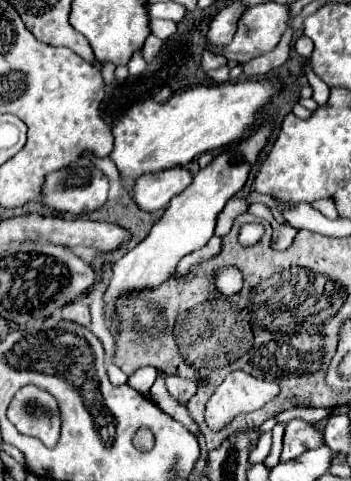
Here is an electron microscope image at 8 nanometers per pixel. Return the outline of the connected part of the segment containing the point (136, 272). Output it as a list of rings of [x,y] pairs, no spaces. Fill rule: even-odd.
[[[270,119],[262,121],[260,129],[252,137],[242,139],[240,143],[234,145],[234,149],[224,151],[206,169],[200,169],[196,173],[194,181],[180,195],[176,195],[170,201],[170,207],[154,223],[148,237],[144,241],[140,241],[132,251],[128,251],[122,259],[118,259],[114,263],[114,277],[112,277],[112,281],[106,289],[106,295],[104,295],[106,319],[112,317],[114,303],[122,293],[158,287],[160,283],[164,283],[174,273],[178,261],[186,253],[206,245],[206,241],[214,235],[214,225],[216,225],[218,213],[224,209],[226,201],[230,197],[234,197],[244,187],[252,163],[256,161],[262,147],[268,143],[270,131],[272,131],[272,121]]]

